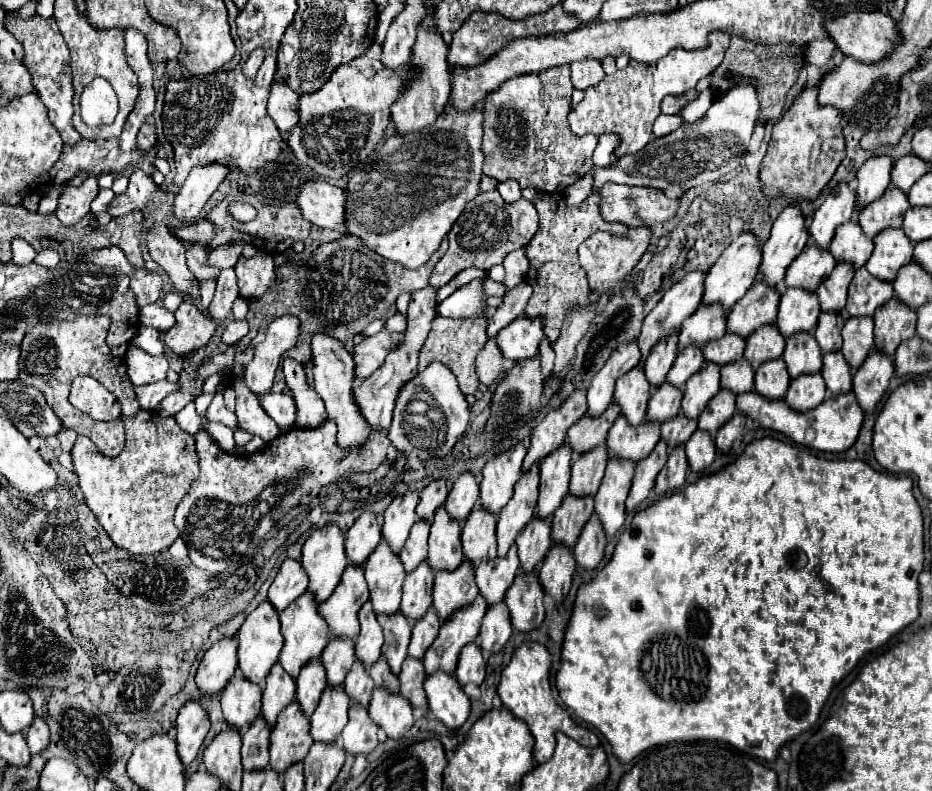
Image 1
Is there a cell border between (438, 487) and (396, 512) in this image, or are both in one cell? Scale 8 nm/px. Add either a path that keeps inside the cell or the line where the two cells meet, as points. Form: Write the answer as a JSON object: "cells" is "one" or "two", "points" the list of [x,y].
{"cells":"two","points":[[419,493],[420,501],[418,502],[416,508],[416,514],[418,515],[419,519]]}

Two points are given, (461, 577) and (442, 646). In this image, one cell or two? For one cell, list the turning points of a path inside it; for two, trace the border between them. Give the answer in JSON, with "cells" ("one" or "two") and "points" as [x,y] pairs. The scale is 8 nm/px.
{"cells":"two","points":[[441,621],[445,621],[450,614],[453,614],[453,611],[471,604],[479,593]]}

